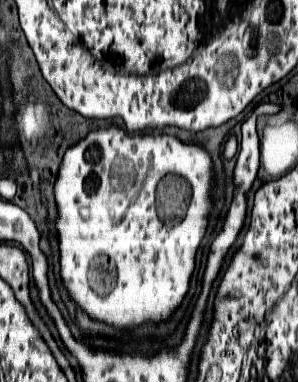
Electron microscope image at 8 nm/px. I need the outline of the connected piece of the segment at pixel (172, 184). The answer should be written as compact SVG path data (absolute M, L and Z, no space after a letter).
M117 126L95 130L65 152L55 182L61 278L83 312L115 328L161 322L173 314L189 290L195 252L207 228L207 214L211 212L211 166L211 156L201 146L185 146L167 134L129 136Z

